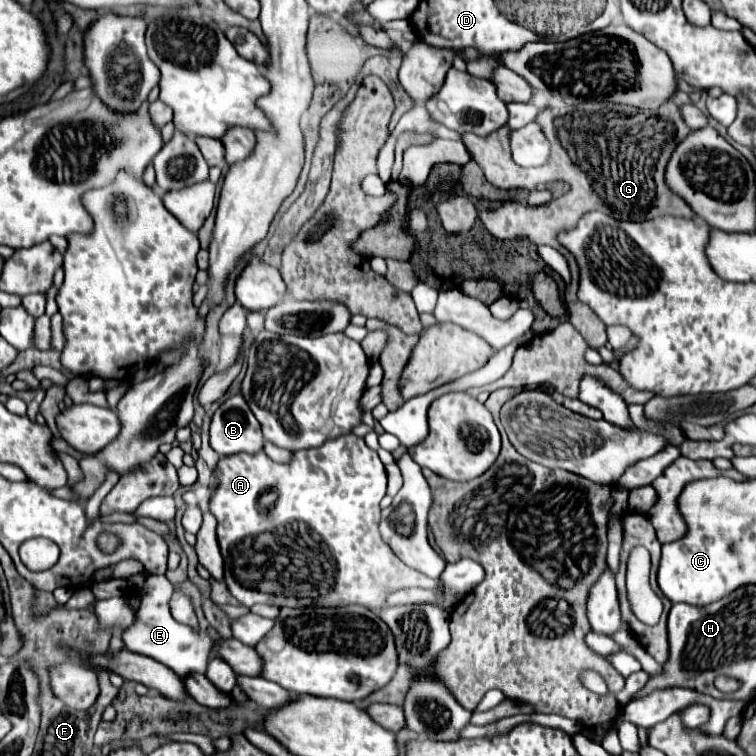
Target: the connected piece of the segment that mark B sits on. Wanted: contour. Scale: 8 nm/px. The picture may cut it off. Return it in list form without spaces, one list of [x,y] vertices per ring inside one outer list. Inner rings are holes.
[[[241,395],[227,399],[211,421],[211,447],[221,455],[263,451],[259,421]]]

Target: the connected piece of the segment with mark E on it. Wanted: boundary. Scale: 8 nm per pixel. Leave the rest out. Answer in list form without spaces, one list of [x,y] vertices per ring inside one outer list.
[[[151,575],[145,581],[143,601],[139,611],[135,613],[135,625],[131,629],[123,629],[121,639],[129,651],[135,651],[139,655],[153,657],[155,661],[167,665],[171,671],[175,671],[179,677],[189,675],[191,671],[205,673],[209,651],[211,651],[211,639],[201,637],[199,631],[189,629],[187,625],[179,625],[169,611],[169,599],[173,593],[173,585],[165,575]]]

